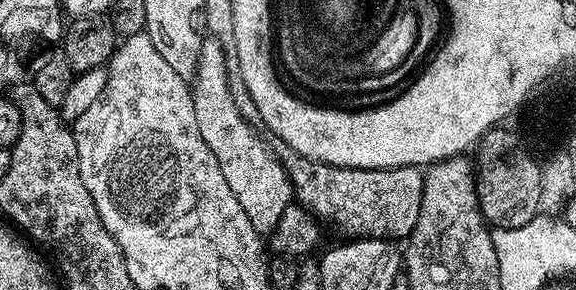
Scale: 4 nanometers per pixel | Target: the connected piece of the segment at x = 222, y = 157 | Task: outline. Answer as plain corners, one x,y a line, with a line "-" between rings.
202,37
199,64
191,79
195,124
199,124
203,144
207,144
211,156
219,160
219,172
223,172
223,180
227,180
231,192
235,192
235,200
239,200
243,212
247,212
247,220
251,220
257,234
268,236
294,201
293,185
281,159
276,158
267,142
265,146
264,140
253,131
254,123
235,108
229,87
231,66
225,63
225,50
221,46
224,46
222,39

